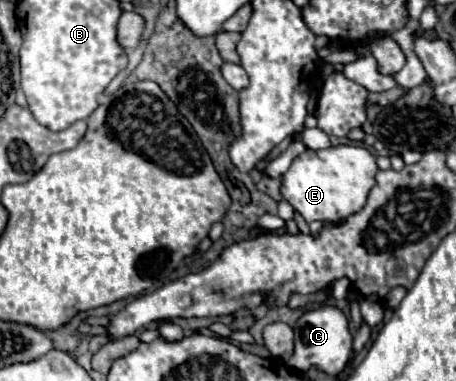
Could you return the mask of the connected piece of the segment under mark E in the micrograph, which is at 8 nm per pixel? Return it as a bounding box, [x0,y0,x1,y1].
[281,145,377,223]

